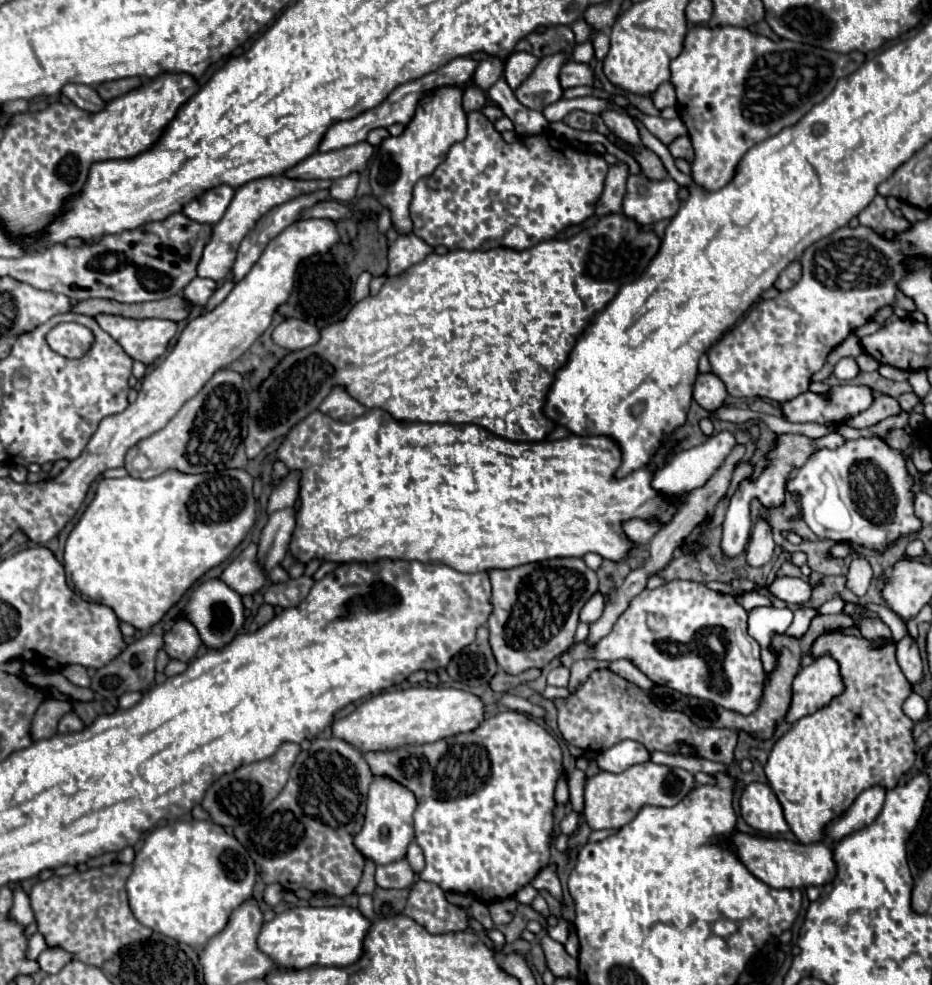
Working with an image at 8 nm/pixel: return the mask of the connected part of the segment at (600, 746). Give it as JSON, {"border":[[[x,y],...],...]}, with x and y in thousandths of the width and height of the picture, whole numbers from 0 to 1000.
{"border":[[[651,678],[636,680],[632,690],[621,701],[608,709],[595,709],[593,715],[600,723],[600,741],[604,749],[611,755],[632,763],[645,763],[660,757],[662,753],[681,751],[688,753],[694,761],[709,761],[716,765],[729,765],[729,757],[737,755],[746,761],[748,770],[774,774],[778,778],[784,778],[789,772],[791,741],[750,739],[733,723],[709,721],[696,711],[692,703],[688,703],[686,696],[673,692]]]}

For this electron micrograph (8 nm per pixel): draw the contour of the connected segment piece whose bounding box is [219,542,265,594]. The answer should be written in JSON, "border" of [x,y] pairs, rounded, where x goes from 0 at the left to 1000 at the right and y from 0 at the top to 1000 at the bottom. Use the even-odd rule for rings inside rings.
{"border":[[[269,550],[259,560],[259,564],[254,564],[239,579],[235,589],[239,589],[254,603],[271,603],[271,601],[276,601],[284,591],[284,585],[276,575],[276,552]]]}

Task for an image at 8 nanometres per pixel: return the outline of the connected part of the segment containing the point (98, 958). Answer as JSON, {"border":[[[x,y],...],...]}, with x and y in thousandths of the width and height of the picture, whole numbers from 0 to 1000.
{"border":[[[121,875],[117,879],[95,881],[76,889],[55,889],[53,893],[40,895],[31,910],[40,946],[46,948],[50,962],[68,962],[78,969],[78,975],[108,983],[130,962],[162,952],[164,944],[143,930],[136,916],[134,895],[141,883],[141,877]]]}

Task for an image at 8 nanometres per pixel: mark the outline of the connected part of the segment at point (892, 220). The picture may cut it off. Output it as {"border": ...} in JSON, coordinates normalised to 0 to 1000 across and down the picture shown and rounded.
{"border":[[[939,199],[939,203],[922,217],[922,225],[926,229],[932,229],[937,234],[941,234],[943,238],[947,238],[950,242],[960,240],[962,236],[973,234],[975,225],[971,221],[962,221],[954,211],[952,211],[952,203],[947,199]]]}

